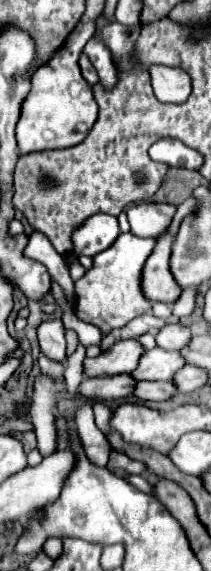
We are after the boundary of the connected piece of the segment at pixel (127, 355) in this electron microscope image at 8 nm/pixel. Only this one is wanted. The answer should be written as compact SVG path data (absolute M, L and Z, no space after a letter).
M136 339L132 341L120 341L114 343L108 351L102 351L94 359L84 359L84 375L86 377L102 377L102 375L120 375L130 373L132 367L136 367L136 361L144 349Z

